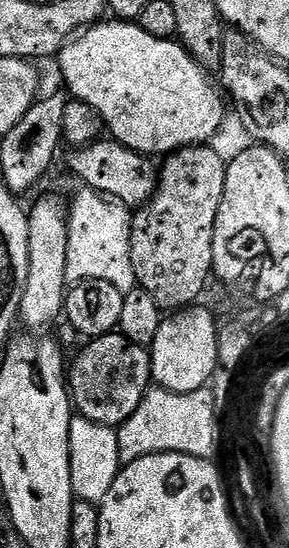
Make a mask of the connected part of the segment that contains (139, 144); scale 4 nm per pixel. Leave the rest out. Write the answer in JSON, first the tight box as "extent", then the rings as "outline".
{"extent":[59,21,227,157],"outline":[[[102,21],[80,32],[59,54],[64,90],[99,113],[104,130],[127,149],[146,157],[168,157],[184,147],[205,145],[225,123],[227,99],[214,76],[186,53],[180,42],[151,37],[133,21]]]}

